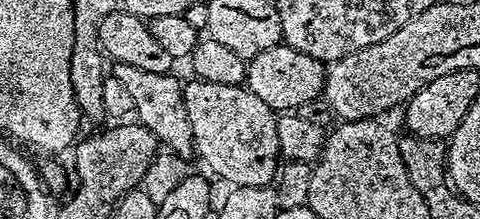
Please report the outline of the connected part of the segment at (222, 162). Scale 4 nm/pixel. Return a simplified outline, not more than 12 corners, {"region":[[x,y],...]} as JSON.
{"region":[[183,83],[193,151],[236,187],[270,187],[276,112],[245,85]]}

